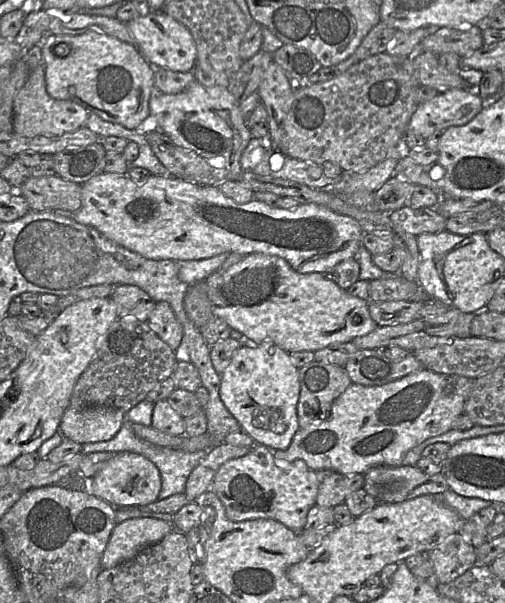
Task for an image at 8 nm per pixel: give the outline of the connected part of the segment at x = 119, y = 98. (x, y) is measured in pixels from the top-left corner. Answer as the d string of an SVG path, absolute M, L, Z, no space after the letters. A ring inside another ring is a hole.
M89 30L79 35L46 33L40 47L45 66L46 89L54 99L73 101L90 113L93 112L104 120L120 124L128 129L136 129L150 116L149 101L154 88L155 68L135 46L104 32ZM61 42L71 47L71 52L64 58L54 53L55 46Z

